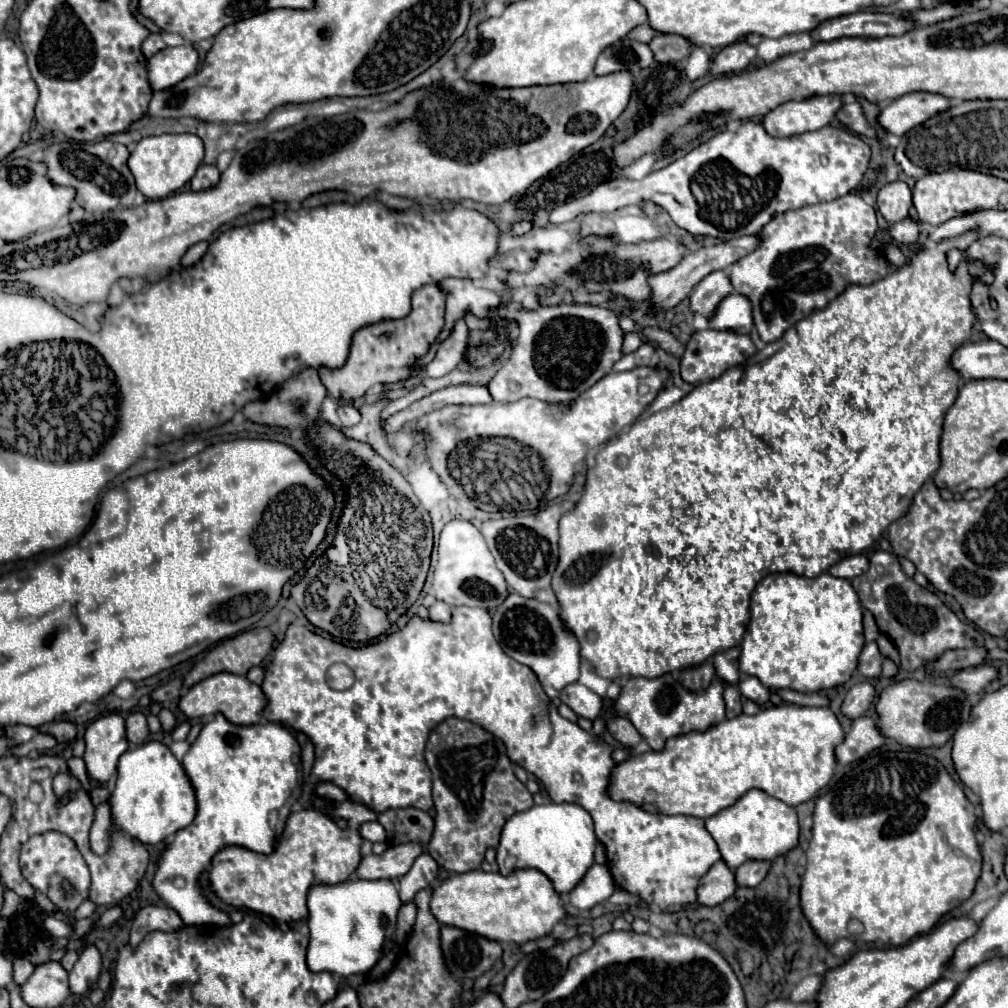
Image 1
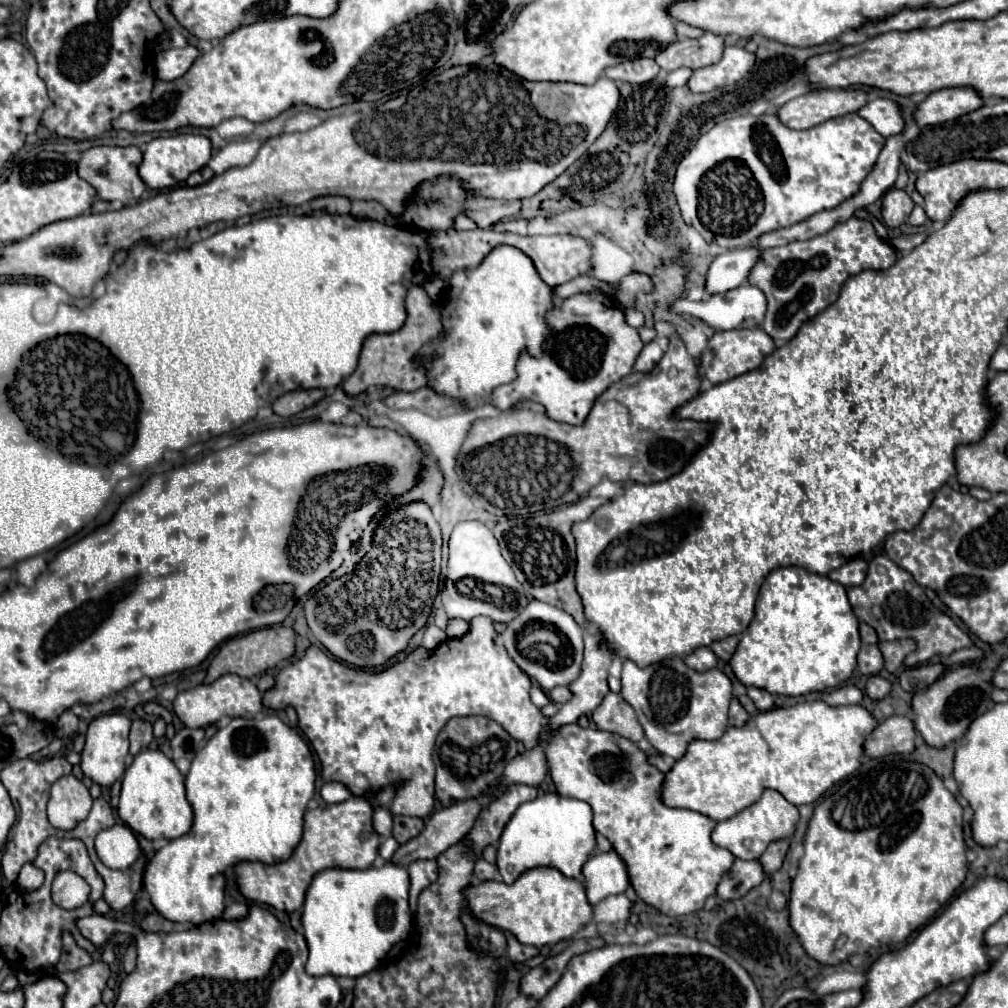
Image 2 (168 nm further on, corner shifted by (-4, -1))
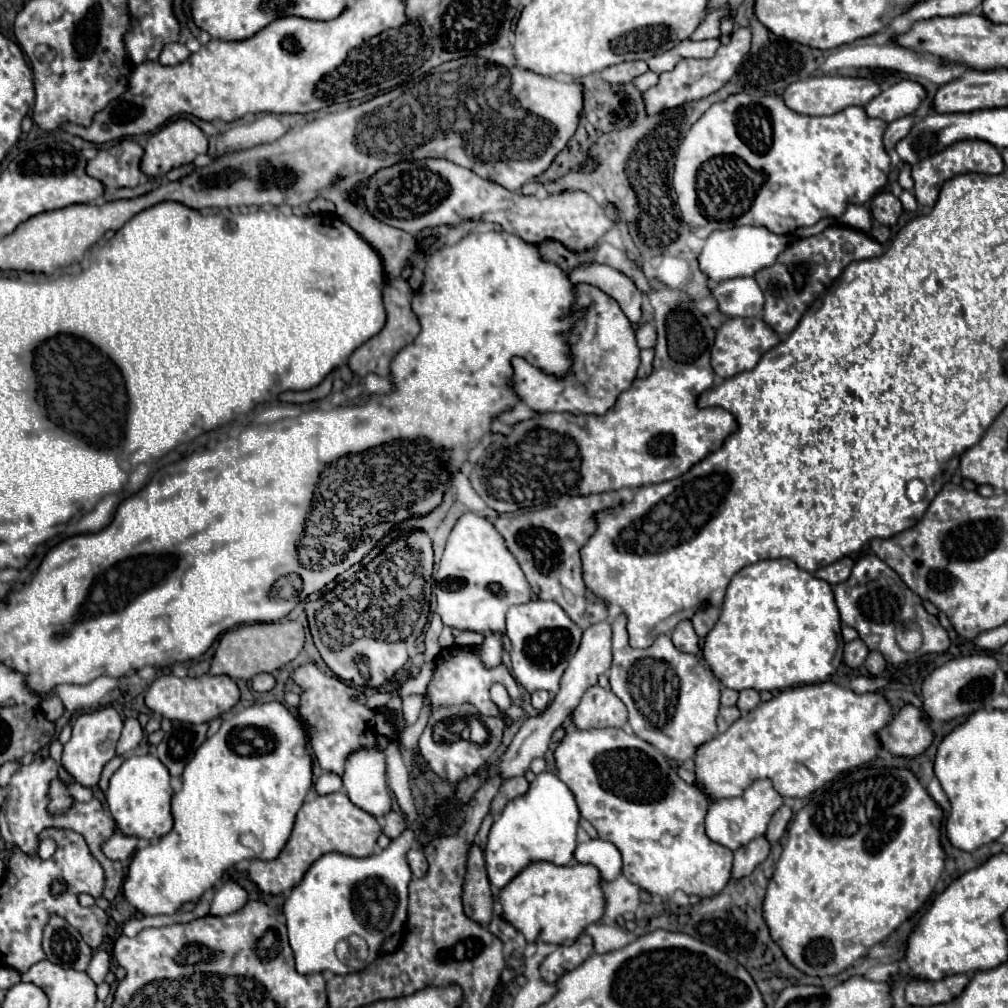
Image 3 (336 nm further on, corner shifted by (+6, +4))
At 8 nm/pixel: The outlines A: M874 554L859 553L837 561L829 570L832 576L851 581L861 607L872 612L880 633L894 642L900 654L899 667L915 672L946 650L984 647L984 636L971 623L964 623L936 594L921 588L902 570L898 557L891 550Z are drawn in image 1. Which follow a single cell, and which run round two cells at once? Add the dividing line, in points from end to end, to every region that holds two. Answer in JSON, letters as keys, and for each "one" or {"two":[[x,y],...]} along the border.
{"A":{"two":[[869,556],[868,569],[850,580]]}}

